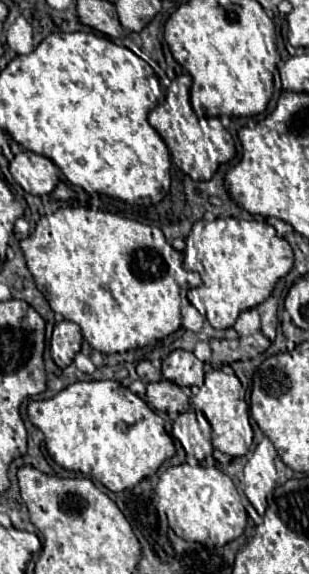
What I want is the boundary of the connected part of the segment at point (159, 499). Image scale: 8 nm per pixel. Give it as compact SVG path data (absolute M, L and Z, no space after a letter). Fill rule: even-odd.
M178 464L168 468L156 486L152 502L157 514L166 514L168 525L176 536L200 544L224 546L244 532L248 514L234 482L218 468Z

